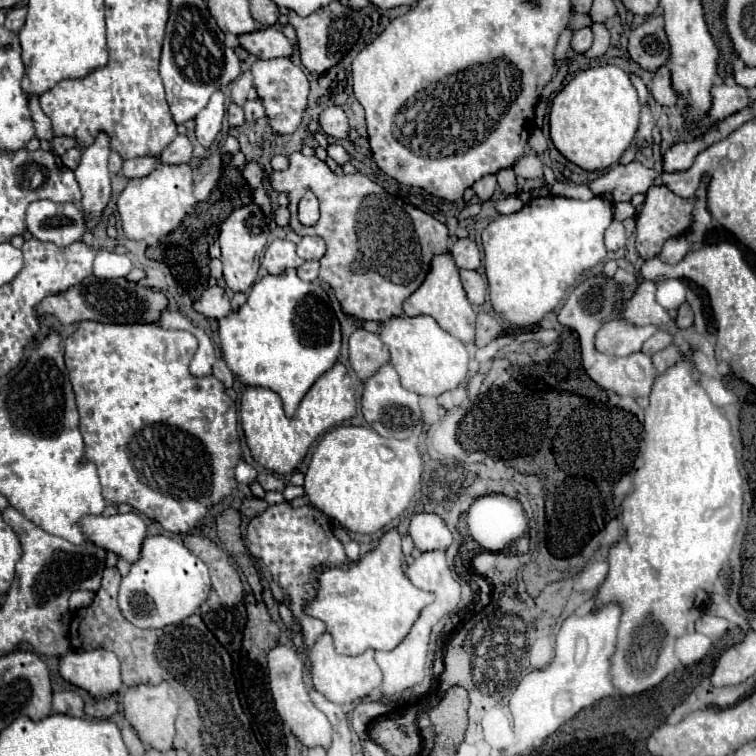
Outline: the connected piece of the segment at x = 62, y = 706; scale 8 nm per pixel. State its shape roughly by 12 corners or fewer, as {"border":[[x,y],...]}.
{"border":[[56,691],[52,711],[84,717],[74,691]]}

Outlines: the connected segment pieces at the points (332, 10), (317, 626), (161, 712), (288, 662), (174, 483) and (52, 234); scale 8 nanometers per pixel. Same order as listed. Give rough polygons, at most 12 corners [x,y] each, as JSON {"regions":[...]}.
{"regions":[[[332,1],[308,17],[290,11],[302,65],[324,77],[356,45],[356,9]],[[270,505],[246,547],[278,603],[294,611],[304,667],[324,633],[306,615],[318,569],[350,565],[330,519],[312,505]],[[134,685],[122,695],[124,715],[144,745],[172,749],[172,687]],[[294,647],[270,649],[268,677],[284,733],[330,747]],[[66,339],[102,497],[190,533],[236,487],[236,403],[198,341]],[[34,201],[26,225],[38,241],[80,241],[74,203]]]}

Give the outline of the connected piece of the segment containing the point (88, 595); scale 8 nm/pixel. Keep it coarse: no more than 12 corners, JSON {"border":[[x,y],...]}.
{"border":[[74,591],[70,595],[70,611],[88,607],[94,591]]}

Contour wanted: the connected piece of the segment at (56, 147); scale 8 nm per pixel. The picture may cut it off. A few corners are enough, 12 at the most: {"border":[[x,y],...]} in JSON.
{"border":[[54,137],[50,141],[54,155],[64,155],[66,149],[77,147],[70,137]]}

